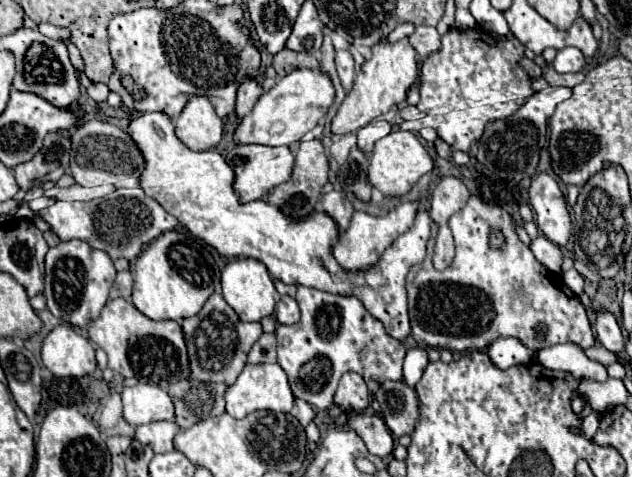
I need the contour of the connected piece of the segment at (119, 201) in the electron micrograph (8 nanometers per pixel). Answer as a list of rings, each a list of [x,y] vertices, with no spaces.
[[[140,187],[116,189],[114,193],[92,201],[54,201],[54,205],[38,213],[60,241],[80,239],[110,255],[112,261],[124,257],[132,261],[152,239],[178,225],[178,219],[168,215],[158,201],[148,197]]]

